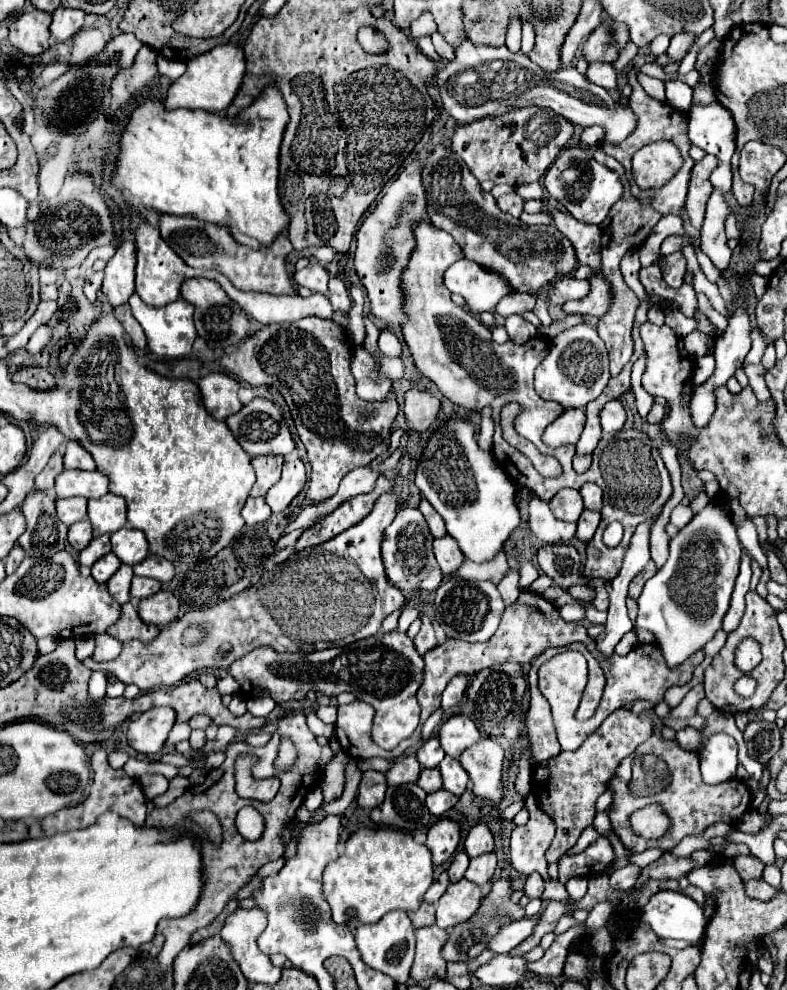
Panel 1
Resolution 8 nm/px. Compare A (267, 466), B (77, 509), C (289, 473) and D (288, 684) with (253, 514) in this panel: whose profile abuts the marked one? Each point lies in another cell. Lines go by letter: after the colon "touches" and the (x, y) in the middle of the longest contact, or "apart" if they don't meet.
A: touches (257, 496)
B: apart
C: touches (268, 505)
D: apart

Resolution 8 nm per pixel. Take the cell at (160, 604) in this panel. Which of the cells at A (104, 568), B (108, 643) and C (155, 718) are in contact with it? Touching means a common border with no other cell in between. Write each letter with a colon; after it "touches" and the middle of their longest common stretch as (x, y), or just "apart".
A: apart
B: apart
C: apart

